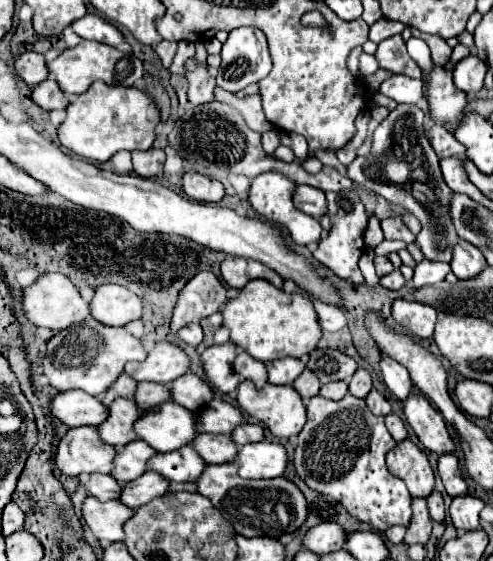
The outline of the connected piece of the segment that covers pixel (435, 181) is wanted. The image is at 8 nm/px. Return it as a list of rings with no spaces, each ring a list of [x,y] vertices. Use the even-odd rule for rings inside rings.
[[[397,104],[395,110],[377,126],[373,132],[373,152],[367,156],[357,156],[349,166],[349,178],[367,186],[375,194],[381,194],[393,204],[407,208],[421,222],[421,232],[417,234],[417,244],[423,250],[425,258],[451,262],[455,242],[459,236],[455,234],[455,226],[451,226],[449,206],[453,190],[445,184],[439,168],[439,158],[433,152],[427,136],[425,136],[425,112],[415,104]],[[393,136],[407,136],[407,156],[411,156],[411,166],[403,160],[397,160],[391,152]]]

